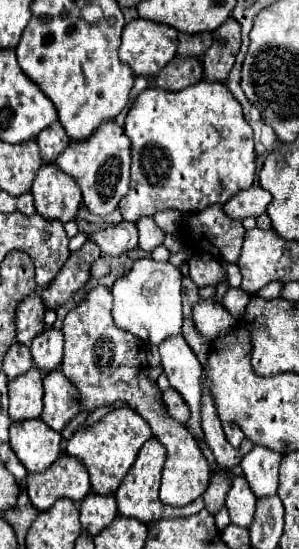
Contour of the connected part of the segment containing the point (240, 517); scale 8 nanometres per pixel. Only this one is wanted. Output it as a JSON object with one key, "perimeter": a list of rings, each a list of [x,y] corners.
{"perimeter":[[[236,479],[236,485],[230,487],[230,493],[226,497],[226,507],[230,511],[230,519],[234,525],[240,525],[244,529],[250,529],[256,513],[256,495],[248,485],[238,485],[240,481]]]}

